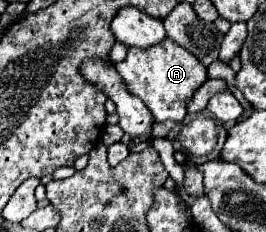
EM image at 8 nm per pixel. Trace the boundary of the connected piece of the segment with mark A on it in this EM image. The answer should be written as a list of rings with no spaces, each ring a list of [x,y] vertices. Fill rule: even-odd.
[[[165,38],[159,46],[127,48],[125,60],[117,62],[115,70],[123,76],[127,90],[145,102],[155,122],[181,122],[187,114],[187,102],[195,94],[195,90],[207,80],[207,68],[203,68],[191,52],[183,50],[171,38]]]

